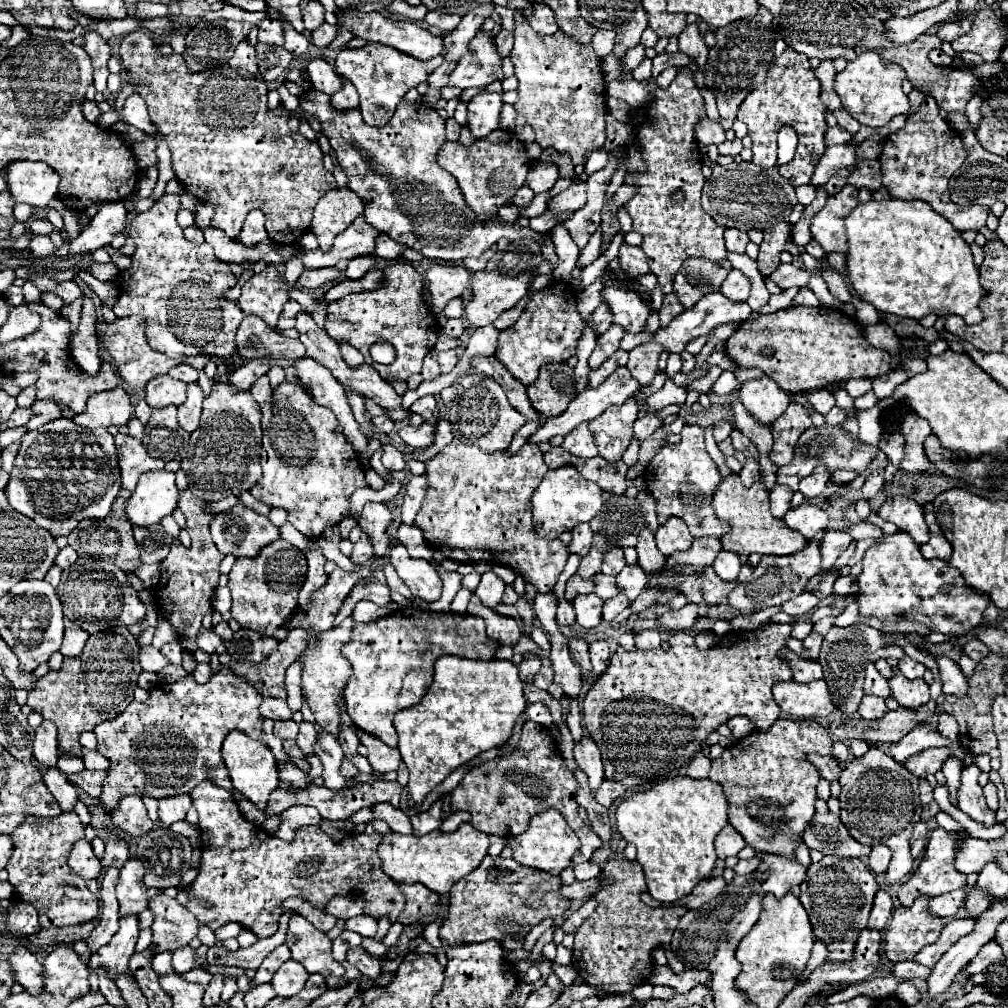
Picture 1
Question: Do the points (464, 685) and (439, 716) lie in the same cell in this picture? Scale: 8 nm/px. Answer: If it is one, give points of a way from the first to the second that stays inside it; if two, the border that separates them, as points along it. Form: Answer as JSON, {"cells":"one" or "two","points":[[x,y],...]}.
{"cells":"one","points":[[463,706],[445,715]]}

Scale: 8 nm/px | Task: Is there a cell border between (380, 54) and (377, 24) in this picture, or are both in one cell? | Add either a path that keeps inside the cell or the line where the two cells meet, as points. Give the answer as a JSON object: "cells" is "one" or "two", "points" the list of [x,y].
{"cells":"two","points":[[368,43],[392,46],[413,58],[418,58],[420,61],[429,61],[431,58],[444,55]]}

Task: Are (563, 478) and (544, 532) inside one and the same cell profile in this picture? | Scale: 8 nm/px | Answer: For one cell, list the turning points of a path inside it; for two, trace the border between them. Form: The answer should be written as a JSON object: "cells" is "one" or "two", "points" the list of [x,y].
{"cells":"one","points":[[560,519]]}

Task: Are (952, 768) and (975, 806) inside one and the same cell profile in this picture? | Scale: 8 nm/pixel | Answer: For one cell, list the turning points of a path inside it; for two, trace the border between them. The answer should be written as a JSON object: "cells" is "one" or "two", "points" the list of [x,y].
{"cells":"two","points":[[956,805],[956,791],[960,786],[961,770],[963,769],[963,766]]}

